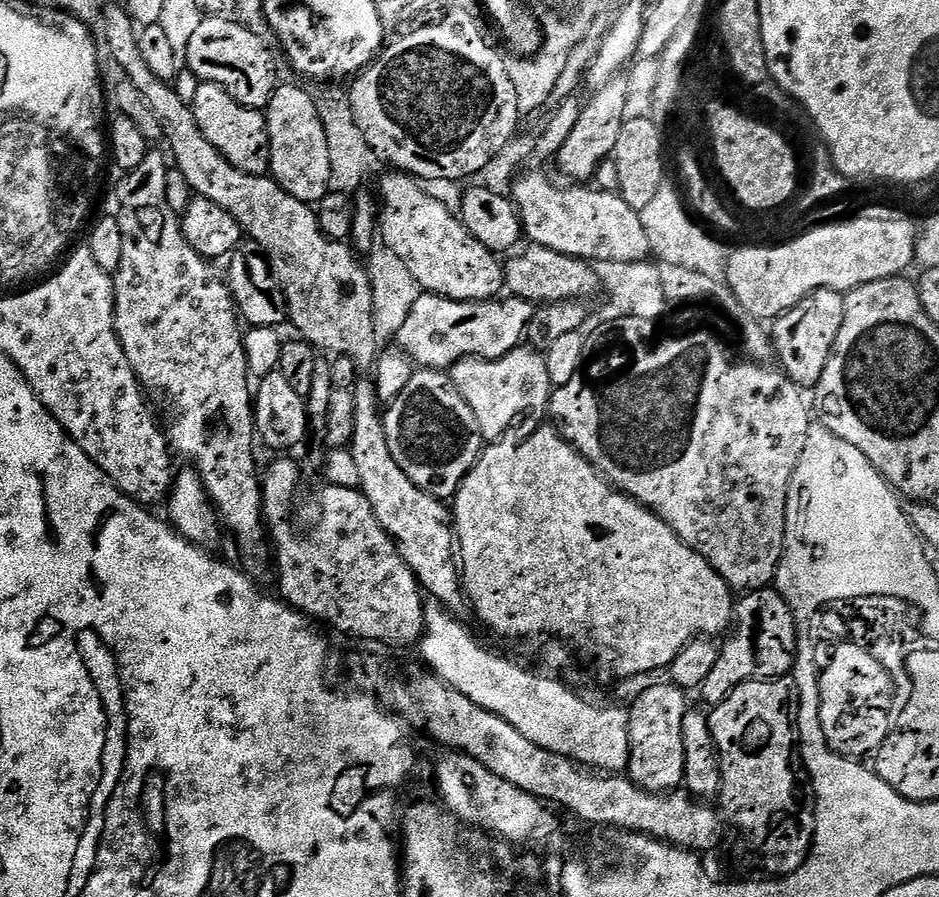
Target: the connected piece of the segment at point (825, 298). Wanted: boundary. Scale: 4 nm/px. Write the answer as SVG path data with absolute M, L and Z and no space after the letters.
M819 288L805 300L800 300L783 316L776 317L771 325L770 339L775 357L778 360L780 358L779 367L784 375L799 384L801 389L815 389L828 366L838 332L844 325L844 298L843 292L836 292L832 288Z

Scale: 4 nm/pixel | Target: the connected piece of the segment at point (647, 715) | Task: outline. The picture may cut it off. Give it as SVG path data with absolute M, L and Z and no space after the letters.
M652 684L628 708L629 780L647 792L674 792L683 785L686 754L682 742L682 718L690 711L689 693L677 684Z

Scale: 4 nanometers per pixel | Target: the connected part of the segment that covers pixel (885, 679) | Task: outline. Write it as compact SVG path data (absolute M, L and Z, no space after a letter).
M847 645L836 646L834 654L820 674L823 743L839 756L871 757L879 752L892 731L893 702L896 702L893 678L880 670L866 650Z

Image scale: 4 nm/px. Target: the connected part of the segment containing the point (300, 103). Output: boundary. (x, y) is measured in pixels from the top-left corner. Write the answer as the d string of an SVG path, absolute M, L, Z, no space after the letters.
M288 84L277 87L271 102L266 109L268 118L268 137L270 138L270 150L272 151L271 175L277 184L294 198L304 201L305 204L315 205L327 194L331 182L330 150L327 149L327 134L323 128L323 122L319 118L316 102L311 91L303 92L300 88Z

